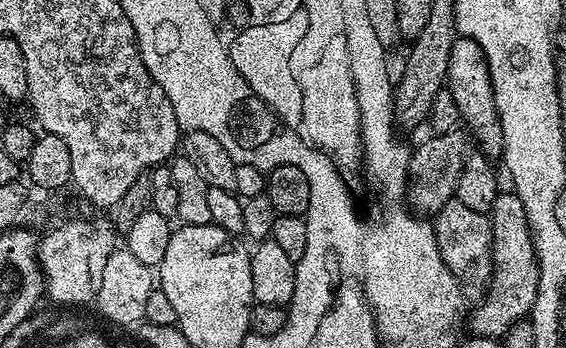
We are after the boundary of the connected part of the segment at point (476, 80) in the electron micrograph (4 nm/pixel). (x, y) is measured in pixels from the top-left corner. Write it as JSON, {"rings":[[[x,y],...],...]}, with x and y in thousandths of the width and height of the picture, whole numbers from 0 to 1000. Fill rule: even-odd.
{"rings":[[[818,109],[806,112],[802,144],[795,144],[788,253],[802,270],[802,293],[809,293],[818,365],[825,371],[839,411],[841,402],[848,411],[846,434],[864,454],[882,451],[890,431],[883,330],[873,299],[873,259],[866,236],[859,155],[852,132],[845,132],[845,121]]]}

